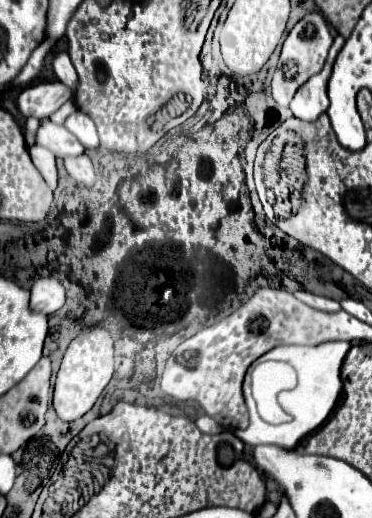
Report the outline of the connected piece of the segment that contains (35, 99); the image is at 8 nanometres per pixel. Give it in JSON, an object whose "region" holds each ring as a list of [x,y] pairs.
{"region":[[[60,81],[38,83],[32,87],[24,87],[18,95],[18,109],[24,117],[46,119],[54,111],[60,109],[62,103],[70,99],[70,89]]]}

